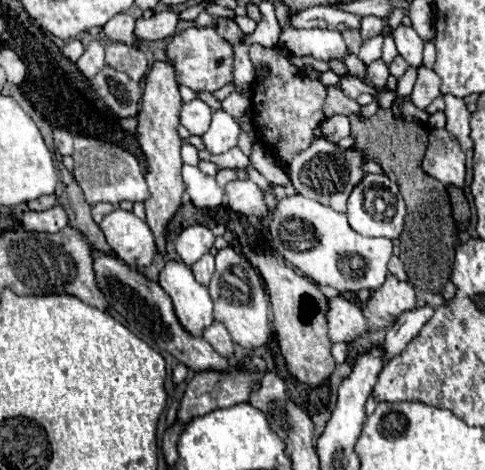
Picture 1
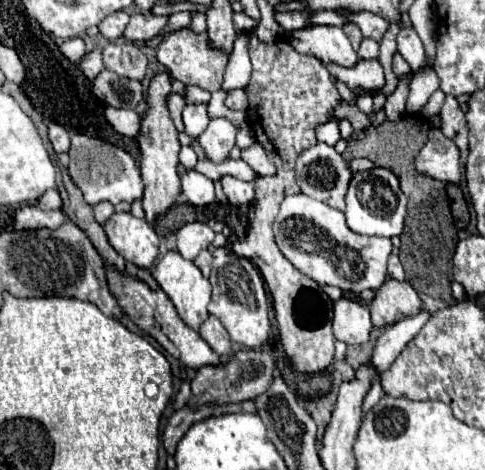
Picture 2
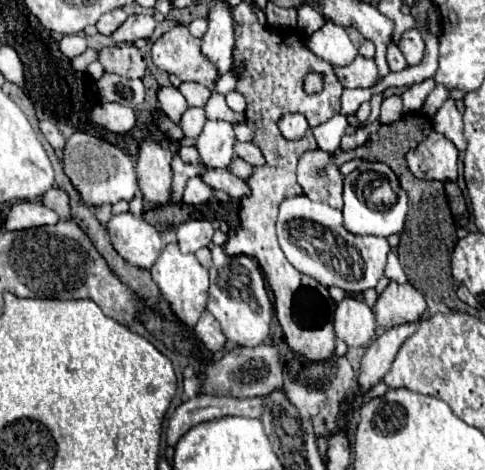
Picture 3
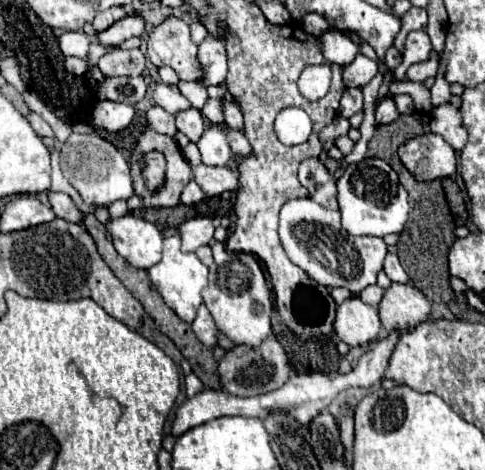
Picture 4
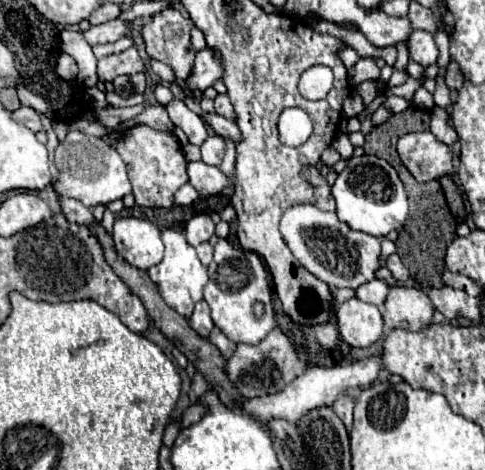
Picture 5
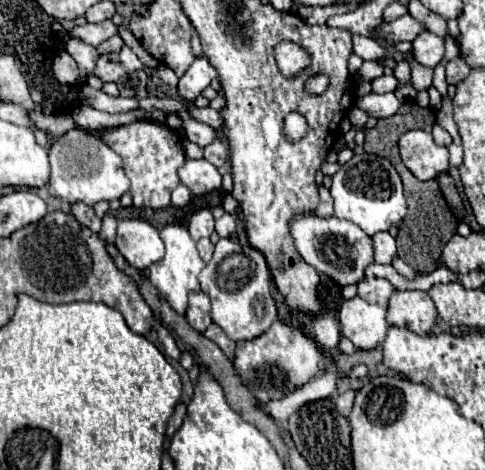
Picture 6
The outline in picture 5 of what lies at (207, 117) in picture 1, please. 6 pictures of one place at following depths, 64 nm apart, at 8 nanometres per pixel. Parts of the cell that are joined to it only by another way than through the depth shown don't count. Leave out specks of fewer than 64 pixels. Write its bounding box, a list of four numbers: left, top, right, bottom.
[166,100,208,146]

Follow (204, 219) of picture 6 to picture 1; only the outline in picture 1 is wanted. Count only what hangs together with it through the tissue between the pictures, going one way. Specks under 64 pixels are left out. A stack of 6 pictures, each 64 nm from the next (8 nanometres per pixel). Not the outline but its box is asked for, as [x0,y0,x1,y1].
[176,226,214,266]

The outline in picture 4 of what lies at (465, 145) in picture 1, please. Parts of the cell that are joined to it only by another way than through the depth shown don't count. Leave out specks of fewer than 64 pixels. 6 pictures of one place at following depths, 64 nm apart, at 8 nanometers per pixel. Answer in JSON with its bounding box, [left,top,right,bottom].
[430,102,468,152]

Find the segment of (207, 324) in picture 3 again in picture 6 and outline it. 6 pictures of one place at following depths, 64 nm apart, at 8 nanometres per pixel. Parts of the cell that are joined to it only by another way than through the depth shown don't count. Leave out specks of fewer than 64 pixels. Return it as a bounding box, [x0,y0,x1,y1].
[186,292,212,332]

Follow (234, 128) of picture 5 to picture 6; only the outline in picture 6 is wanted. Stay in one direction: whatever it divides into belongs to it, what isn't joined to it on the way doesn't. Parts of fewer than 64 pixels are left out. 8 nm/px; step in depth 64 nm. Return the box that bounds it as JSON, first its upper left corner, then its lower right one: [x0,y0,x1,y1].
[190,108,224,130]

